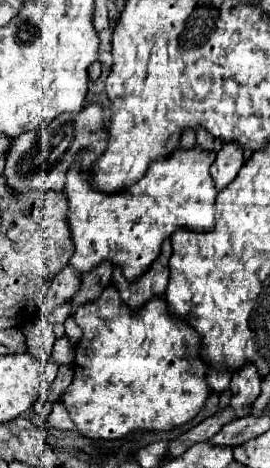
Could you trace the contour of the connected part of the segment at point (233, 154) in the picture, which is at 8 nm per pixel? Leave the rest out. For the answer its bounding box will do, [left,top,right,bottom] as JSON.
[211,143,245,191]

